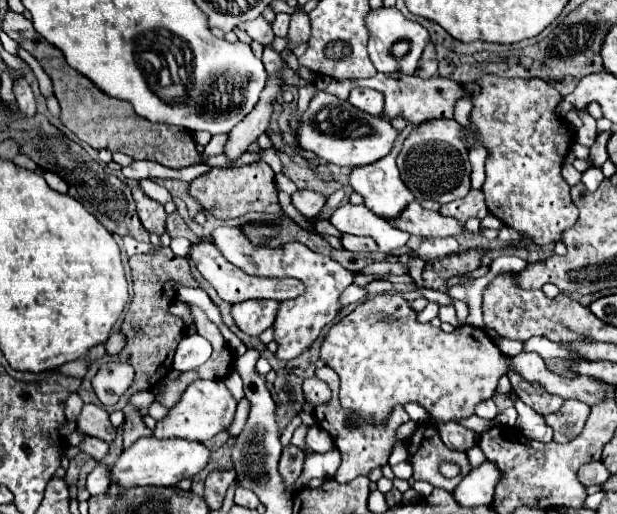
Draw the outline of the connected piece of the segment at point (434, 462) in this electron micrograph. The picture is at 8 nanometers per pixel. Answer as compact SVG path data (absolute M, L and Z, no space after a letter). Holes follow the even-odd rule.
M419 424L415 432L405 440L409 462L413 464L412 477L416 481L425 481L437 488L453 492L459 480L467 474L471 468L467 454L459 450L449 450L441 438L429 436L429 424ZM441 462L455 462L461 472L455 478L445 478L439 472Z

